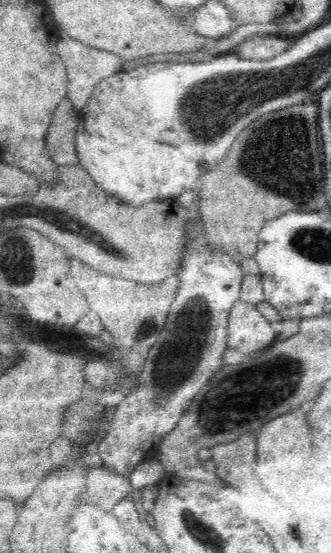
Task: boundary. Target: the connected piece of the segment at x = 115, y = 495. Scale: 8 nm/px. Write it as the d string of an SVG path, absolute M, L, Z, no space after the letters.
M104 466L88 467L85 477L85 489L80 498L90 504L100 504L102 510L112 510L116 503L132 494L129 477L108 471Z

